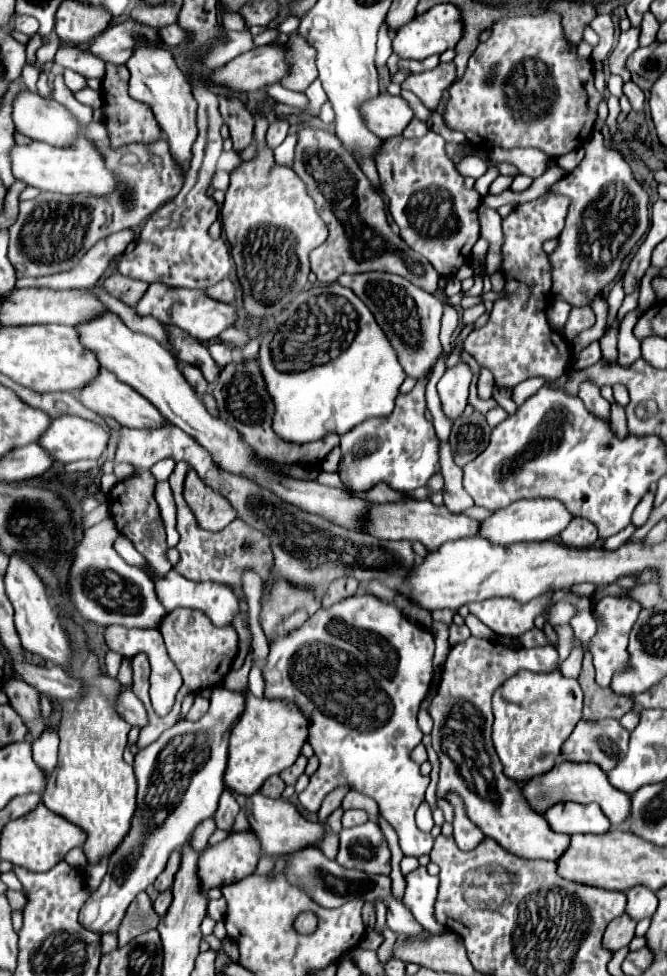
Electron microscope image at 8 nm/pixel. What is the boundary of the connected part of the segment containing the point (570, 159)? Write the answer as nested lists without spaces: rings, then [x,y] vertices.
[[[583,147],[575,149],[565,155],[562,155],[557,159],[557,164],[563,167],[567,172],[571,172],[579,163],[583,160],[585,156],[585,150]]]

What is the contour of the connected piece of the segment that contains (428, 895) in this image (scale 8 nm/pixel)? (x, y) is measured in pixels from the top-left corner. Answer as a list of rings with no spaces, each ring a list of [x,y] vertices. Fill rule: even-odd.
[[[417,867],[405,879],[407,879],[407,889],[403,901],[413,911],[413,917],[419,921],[419,925],[423,925],[423,929],[429,931],[431,935],[449,933],[447,927],[435,921],[435,897],[437,897],[439,879],[431,877],[425,867]]]

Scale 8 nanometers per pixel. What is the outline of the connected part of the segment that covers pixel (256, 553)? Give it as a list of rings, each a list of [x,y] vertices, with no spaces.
[[[179,461],[175,465],[175,471],[169,477],[169,485],[175,497],[177,505],[177,531],[181,535],[181,541],[177,543],[177,549],[181,553],[181,561],[175,565],[175,571],[181,573],[189,581],[213,581],[227,585],[235,593],[243,593],[243,583],[241,577],[245,569],[257,571],[263,583],[267,583],[273,567],[273,553],[271,553],[271,541],[267,541],[267,535],[259,533],[257,529],[251,529],[245,521],[231,521],[223,531],[205,531],[197,525],[197,519],[193,511],[189,509],[183,497],[183,485],[189,465]]]

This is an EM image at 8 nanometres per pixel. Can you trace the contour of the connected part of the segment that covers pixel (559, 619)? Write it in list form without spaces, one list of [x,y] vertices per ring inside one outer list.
[[[566,599],[559,600],[555,605],[551,607],[548,613],[548,622],[553,627],[561,625],[571,620],[571,617],[575,615],[576,610]]]

